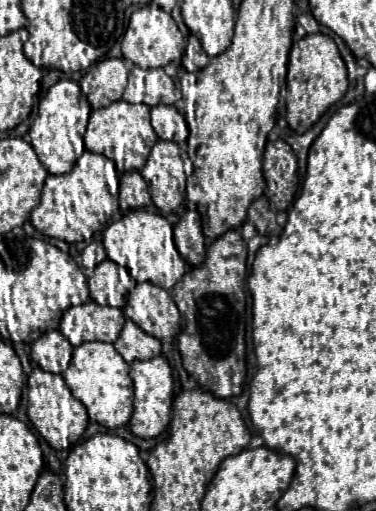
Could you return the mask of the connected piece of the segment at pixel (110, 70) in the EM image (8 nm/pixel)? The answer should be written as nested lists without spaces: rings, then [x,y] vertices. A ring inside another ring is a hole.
[[[104,59],[94,63],[80,79],[80,89],[88,97],[90,107],[100,109],[122,99],[126,79],[128,67],[124,59]]]

